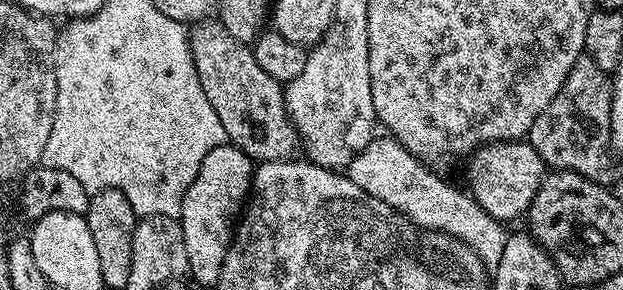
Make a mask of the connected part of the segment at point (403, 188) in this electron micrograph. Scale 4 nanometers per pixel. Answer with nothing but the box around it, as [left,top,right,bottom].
[345,137,509,268]

